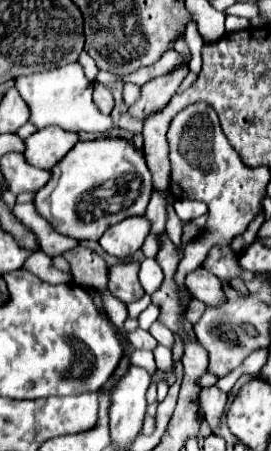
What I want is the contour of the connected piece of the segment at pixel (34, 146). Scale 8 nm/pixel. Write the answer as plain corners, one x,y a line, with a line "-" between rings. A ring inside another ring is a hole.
45,127
25,139
23,157
29,165
51,169
77,143
77,135
59,127

